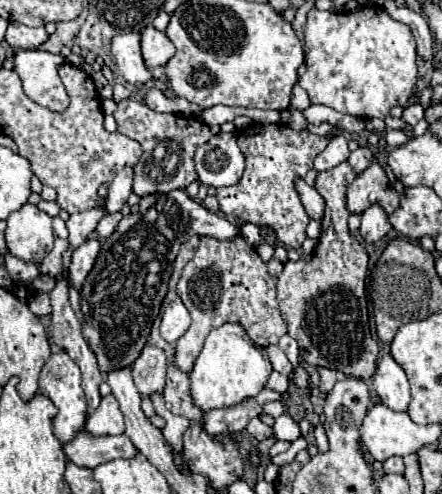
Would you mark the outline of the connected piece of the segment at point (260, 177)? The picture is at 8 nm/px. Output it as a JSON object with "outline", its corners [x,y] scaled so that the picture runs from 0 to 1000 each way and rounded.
{"outline":[[[570,251],[538,271],[538,296],[557,316],[557,340],[538,372],[493,381],[489,401],[498,425],[511,437],[543,441],[548,449],[597,453],[624,470],[624,482],[652,502],[679,502],[692,482],[692,457],[701,449],[665,364],[692,356],[710,320],[738,300],[747,279],[715,275],[697,263],[661,263],[647,251]]]}

